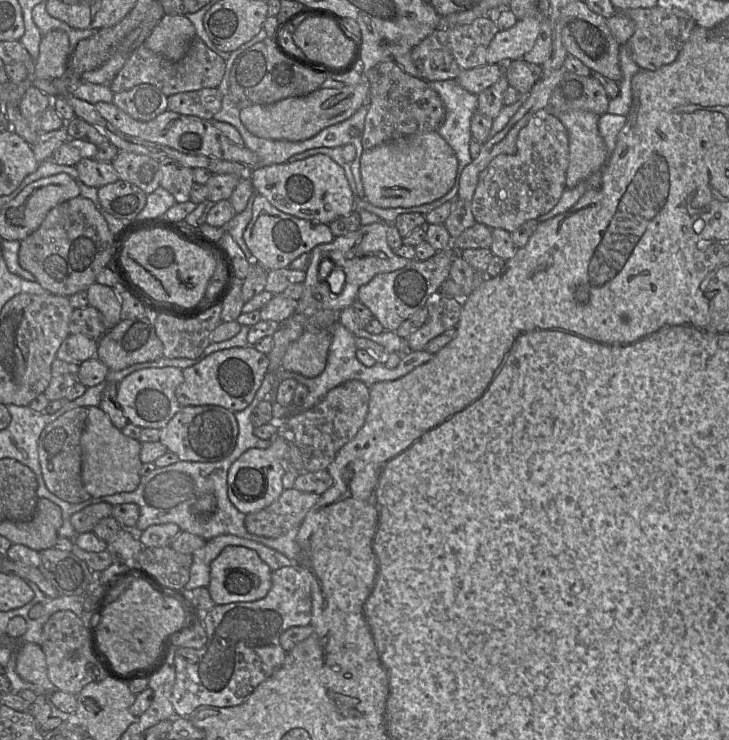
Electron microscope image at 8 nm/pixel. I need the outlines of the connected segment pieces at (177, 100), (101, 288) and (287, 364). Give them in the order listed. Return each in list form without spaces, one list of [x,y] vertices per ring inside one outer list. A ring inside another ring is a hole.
[[[204,88],[168,96],[168,110],[210,121],[222,106],[218,88]]]
[[[95,282],[86,289],[86,293],[88,305],[98,310],[106,331],[122,320],[118,287],[111,288]]]
[[[307,328],[297,340],[289,344],[282,358],[281,368],[307,378],[319,376],[326,367],[331,341],[331,329]]]

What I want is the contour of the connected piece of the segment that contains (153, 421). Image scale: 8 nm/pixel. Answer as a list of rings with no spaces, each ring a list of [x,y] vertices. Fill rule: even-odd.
[[[178,367],[145,368],[132,372],[117,384],[117,401],[124,416],[140,428],[163,428],[182,407],[175,390],[183,382]]]

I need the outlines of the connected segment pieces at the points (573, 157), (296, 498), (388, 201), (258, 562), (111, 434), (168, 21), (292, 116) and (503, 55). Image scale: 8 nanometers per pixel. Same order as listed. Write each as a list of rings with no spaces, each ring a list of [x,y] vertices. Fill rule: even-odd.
[[[570,110],[557,118],[565,126],[569,138],[569,165],[566,171],[566,188],[601,170],[609,158],[598,130],[599,116],[592,112]]]
[[[284,489],[269,506],[245,516],[245,528],[251,534],[277,538],[293,528],[299,528],[303,519],[319,499],[318,494],[297,489]]]
[[[437,131],[412,134],[364,150],[360,159],[366,199],[382,208],[408,208],[430,203],[444,196],[454,185],[458,159]]]
[[[229,545],[212,561],[207,588],[216,605],[226,605],[264,598],[271,588],[271,582],[272,570],[255,551],[242,546]]]
[[[99,407],[88,409],[86,425],[80,438],[82,484],[92,498],[134,491],[140,482],[141,443],[125,436]]]
[[[166,14],[142,45],[171,61],[179,61],[195,36],[195,27],[185,15]]]
[[[369,81],[339,89],[319,88],[305,96],[289,97],[269,105],[252,105],[240,110],[240,120],[253,135],[274,140],[301,141],[324,128],[350,118],[369,98]]]
[[[528,17],[518,20],[513,27],[507,30],[500,30],[487,49],[487,64],[506,64],[513,60],[522,59],[533,48],[540,33],[540,24],[541,17]]]

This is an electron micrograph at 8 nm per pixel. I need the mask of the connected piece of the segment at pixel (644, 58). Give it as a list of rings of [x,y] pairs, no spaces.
[[[654,6],[651,8],[616,10],[617,12],[628,16],[635,23],[635,31],[628,41],[628,46],[634,62],[640,69],[645,70],[654,71],[674,62],[696,27],[696,22],[690,14],[676,8],[666,9]]]

